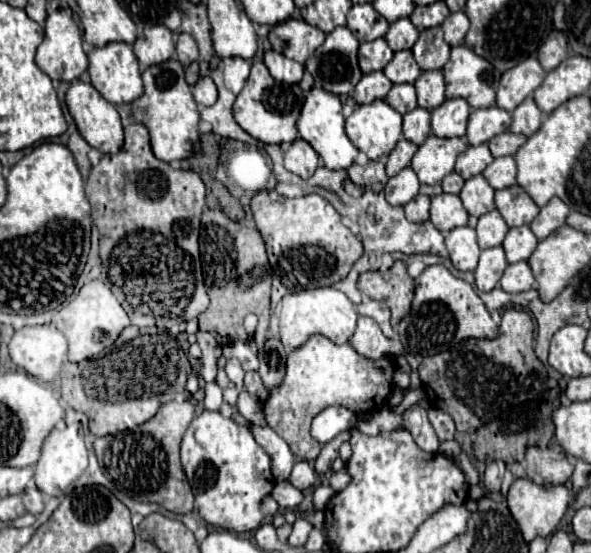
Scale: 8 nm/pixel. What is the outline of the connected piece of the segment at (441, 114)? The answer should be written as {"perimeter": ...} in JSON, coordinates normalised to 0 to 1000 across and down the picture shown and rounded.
{"perimeter":[[[756,179],[729,201],[729,241],[736,248],[783,248],[794,212],[787,179]]]}

